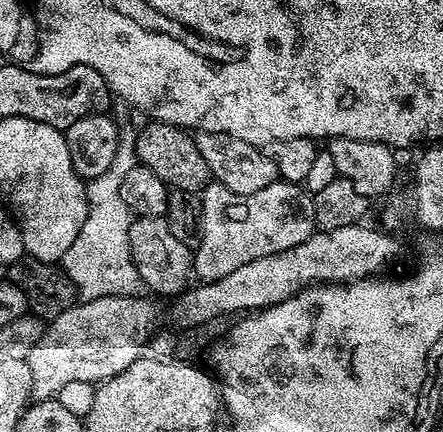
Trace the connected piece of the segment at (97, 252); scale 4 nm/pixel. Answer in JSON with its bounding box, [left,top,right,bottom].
[59,126,143,300]

